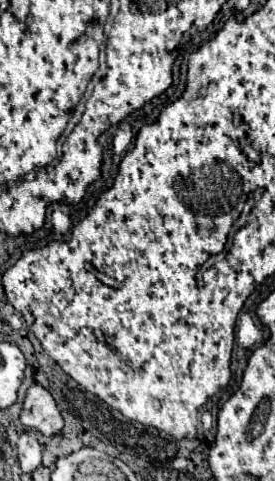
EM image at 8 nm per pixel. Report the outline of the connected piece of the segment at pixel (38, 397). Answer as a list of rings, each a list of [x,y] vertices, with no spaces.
[[[31,385],[27,389],[19,419],[25,427],[37,429],[43,435],[55,435],[63,429],[63,417],[55,405],[55,399],[41,385]]]

